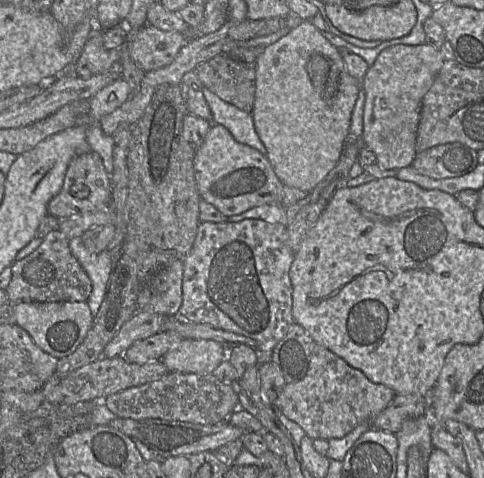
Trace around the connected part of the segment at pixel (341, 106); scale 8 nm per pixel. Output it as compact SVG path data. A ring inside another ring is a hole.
M303 20L278 41L266 46L255 68L256 92L252 116L255 130L267 150L267 158L285 186L309 193L339 161L349 139L351 115L362 89L362 81L349 74L340 50L310 20Z

